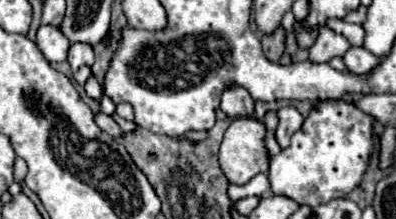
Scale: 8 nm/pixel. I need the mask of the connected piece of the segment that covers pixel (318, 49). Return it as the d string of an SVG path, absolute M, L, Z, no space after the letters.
M319 25L317 39L315 39L313 47L309 49L311 51L309 59L317 61L317 63L327 63L333 57L341 57L341 53L345 53L349 47L351 47L351 43L343 35L331 31L329 27Z

